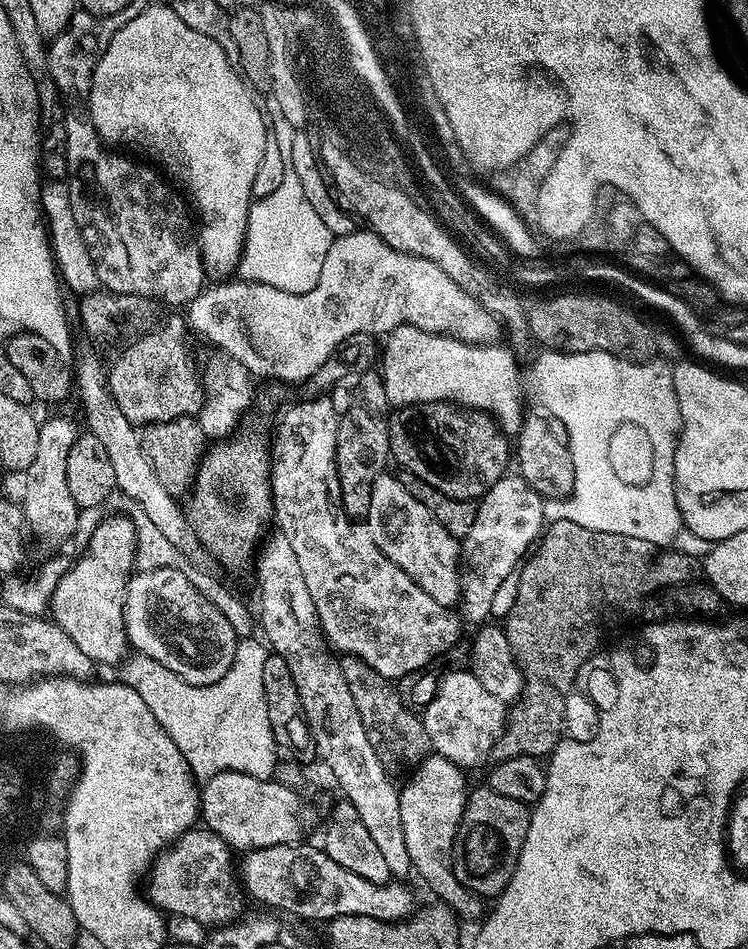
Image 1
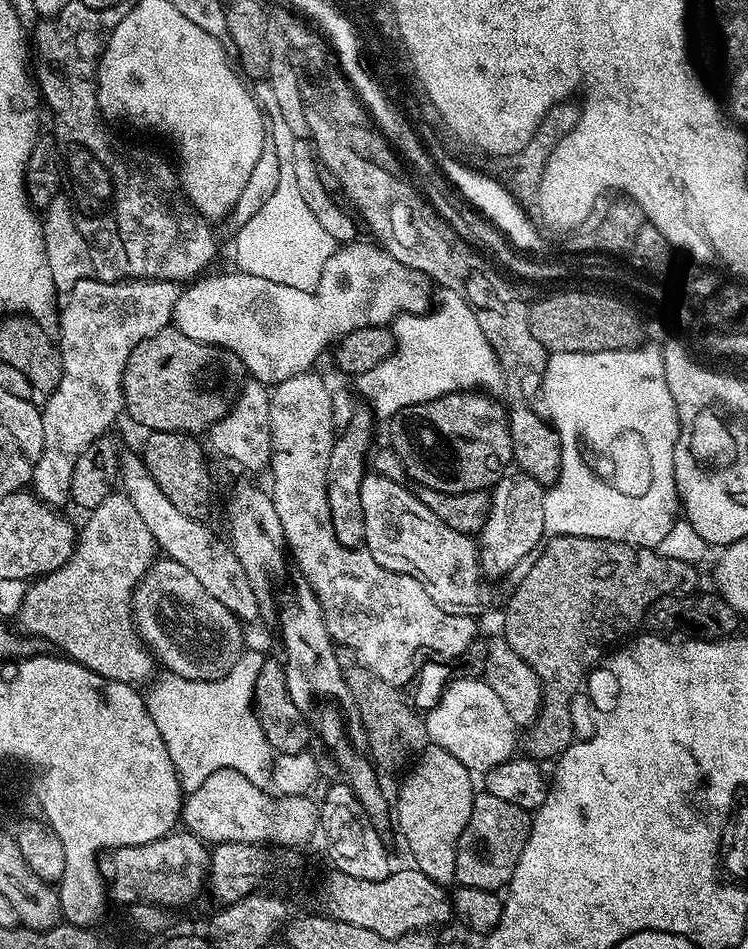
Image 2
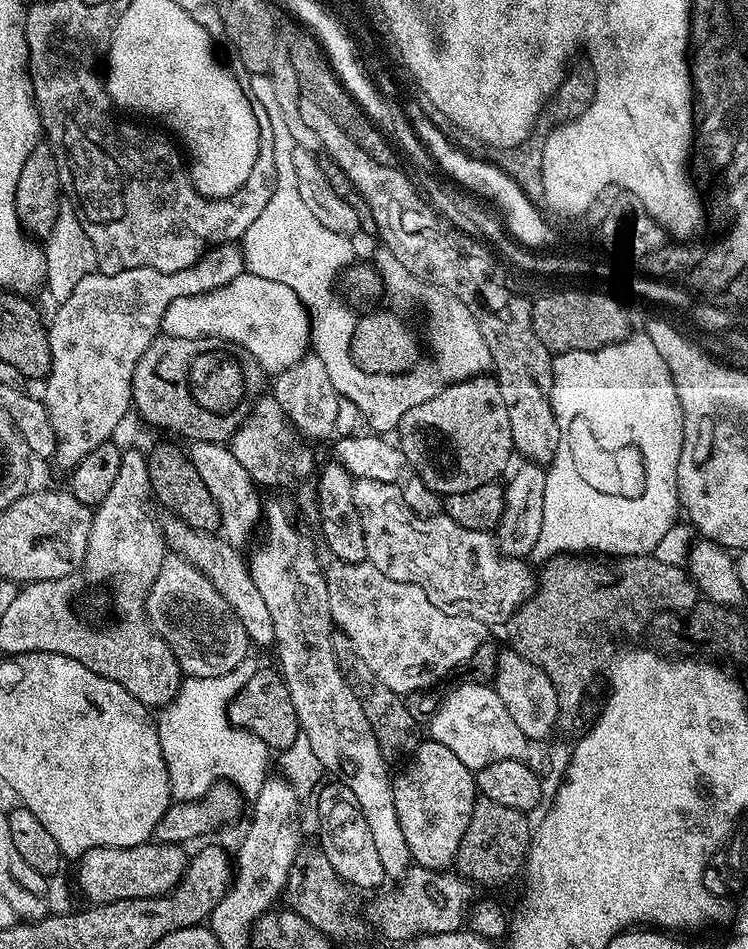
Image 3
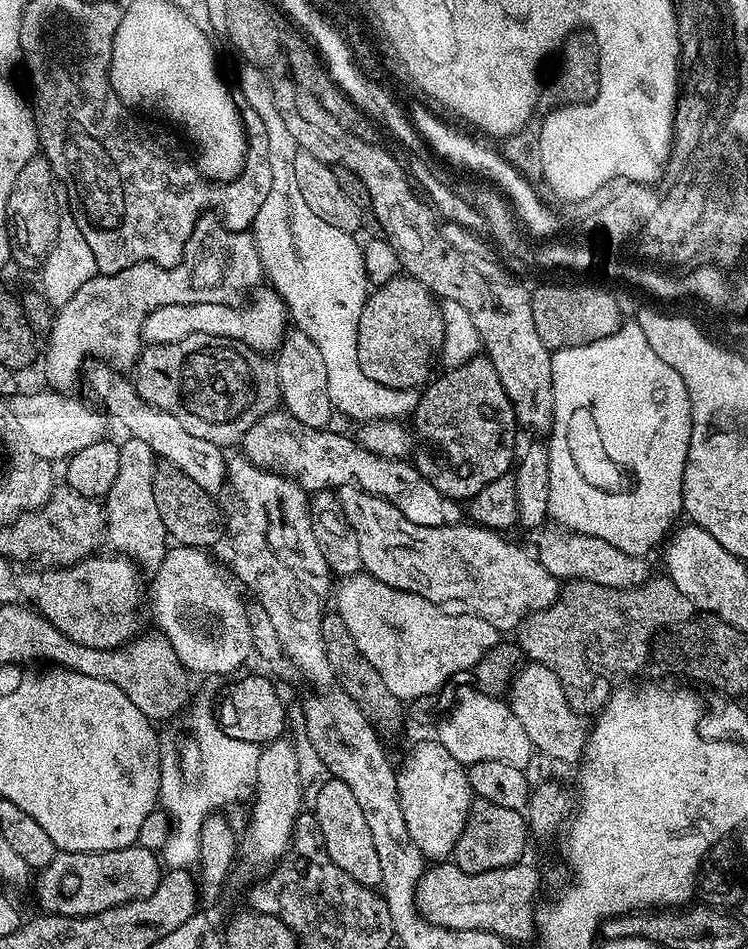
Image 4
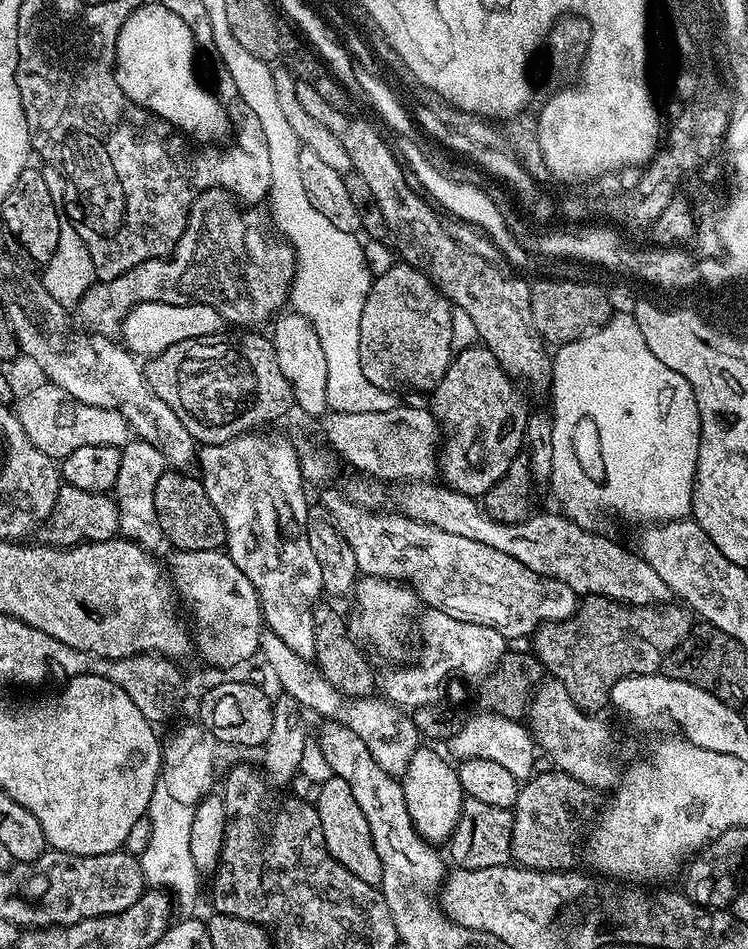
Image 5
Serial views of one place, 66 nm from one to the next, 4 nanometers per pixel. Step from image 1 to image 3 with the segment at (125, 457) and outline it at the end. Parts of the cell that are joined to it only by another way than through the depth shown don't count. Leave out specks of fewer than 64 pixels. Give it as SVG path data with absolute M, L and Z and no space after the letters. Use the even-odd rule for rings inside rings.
M165 515L165 520L159 521L160 531L164 534L165 545L175 555L186 558L222 594L226 606L234 610L238 622L242 622L242 630L246 630L249 641L260 648L271 649L275 645L274 621L270 618L270 610L266 606L266 601L262 598L258 586L254 586L254 580L250 578L247 561L243 555L239 556L237 549L229 544L227 540L211 532L202 532L186 526L176 516Z

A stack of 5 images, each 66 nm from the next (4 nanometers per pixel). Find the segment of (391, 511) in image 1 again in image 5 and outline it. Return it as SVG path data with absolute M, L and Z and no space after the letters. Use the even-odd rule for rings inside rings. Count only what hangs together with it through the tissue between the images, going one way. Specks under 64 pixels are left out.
M343 491L329 494L328 512L333 526L342 534L350 550L354 550L357 569L363 575L406 582L428 608L437 608L439 612L450 614L450 618L458 618L462 622L490 626L498 630L505 641L531 637L541 624L553 624L576 614L578 594L570 590L566 582L534 574L534 570L522 566L518 558L510 558L510 554L502 554L502 550L494 550L494 546L474 542L474 538L462 538L462 534L446 534L446 530L438 530L403 514L387 516L384 510L361 508Z

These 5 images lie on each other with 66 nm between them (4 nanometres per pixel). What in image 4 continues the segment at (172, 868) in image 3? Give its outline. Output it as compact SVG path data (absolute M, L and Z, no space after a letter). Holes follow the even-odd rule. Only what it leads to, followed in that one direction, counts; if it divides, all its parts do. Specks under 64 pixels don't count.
M121 846L114 850L106 850L105 852L65 852L63 850L57 851L55 858L50 861L45 868L39 869L36 880L36 900L40 903L39 911L50 916L93 916L102 910L110 910L114 906L122 906L131 900L138 898L146 898L150 894L154 894L154 890L159 886L162 879L162 860L155 851L144 849L139 846Z

